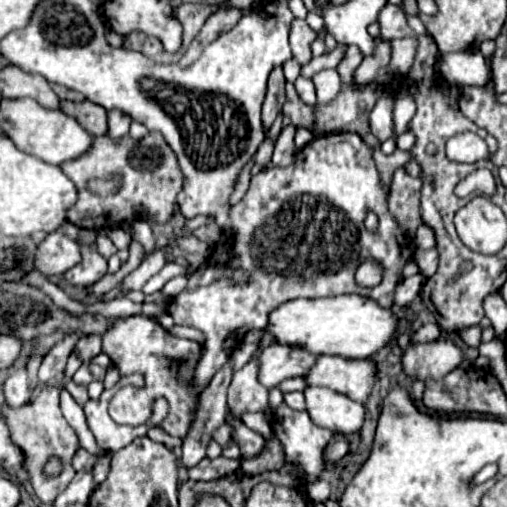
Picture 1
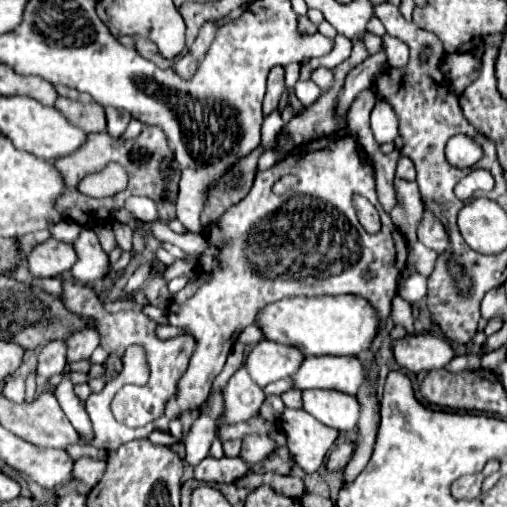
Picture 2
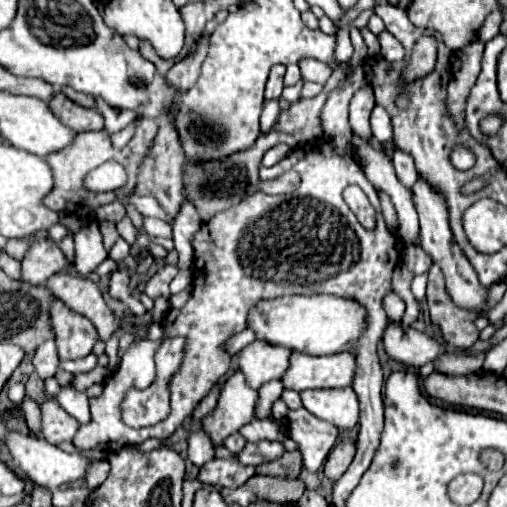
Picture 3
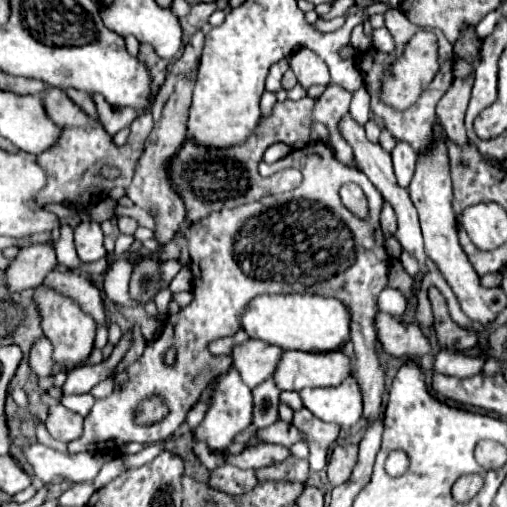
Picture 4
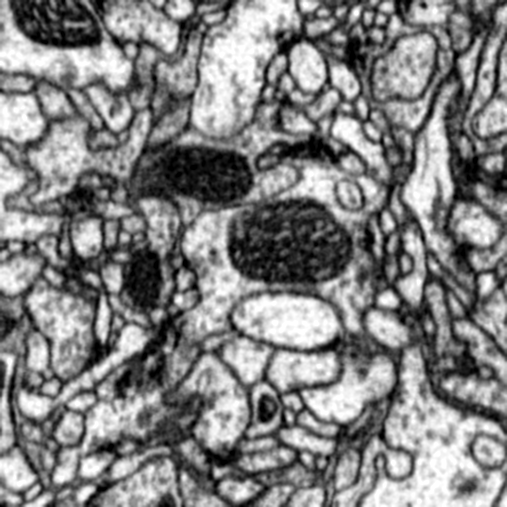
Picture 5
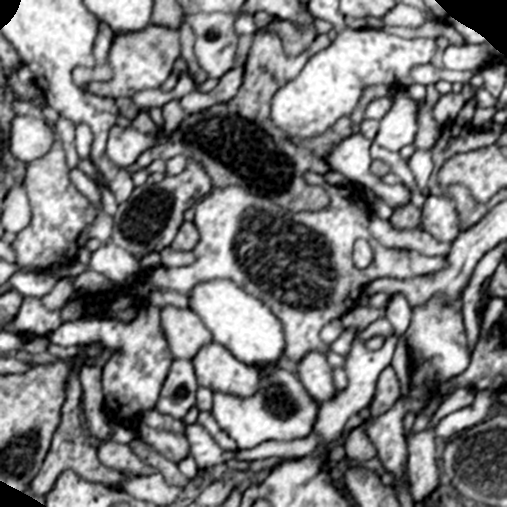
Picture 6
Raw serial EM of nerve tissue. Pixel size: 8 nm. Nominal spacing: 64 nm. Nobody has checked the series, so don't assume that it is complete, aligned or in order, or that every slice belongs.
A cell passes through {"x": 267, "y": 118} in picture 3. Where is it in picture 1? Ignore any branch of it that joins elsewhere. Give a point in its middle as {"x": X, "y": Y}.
{"x": 263, "y": 157}

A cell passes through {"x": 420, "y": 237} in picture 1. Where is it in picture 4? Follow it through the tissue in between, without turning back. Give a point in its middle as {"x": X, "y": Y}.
{"x": 430, "y": 192}

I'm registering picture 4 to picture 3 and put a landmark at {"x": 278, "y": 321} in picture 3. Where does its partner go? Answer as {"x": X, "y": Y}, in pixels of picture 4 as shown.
{"x": 278, "y": 321}

